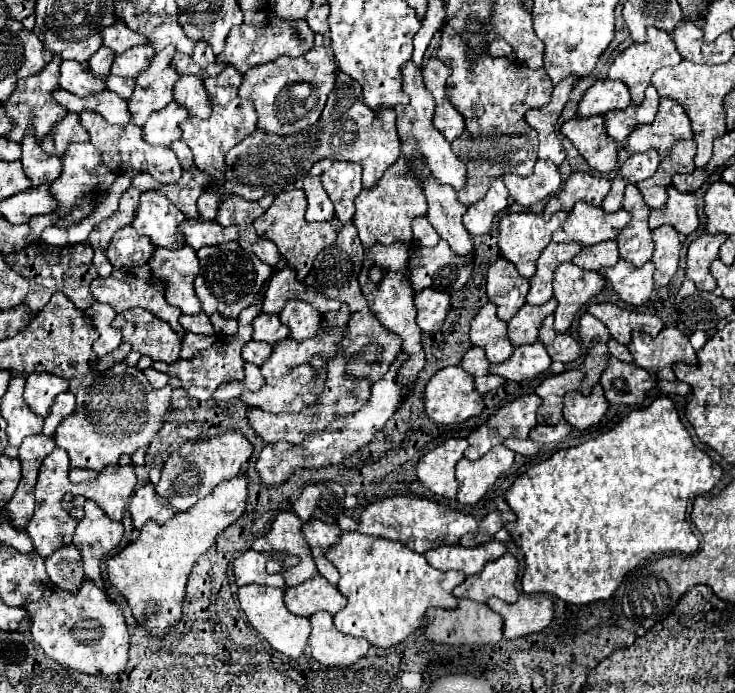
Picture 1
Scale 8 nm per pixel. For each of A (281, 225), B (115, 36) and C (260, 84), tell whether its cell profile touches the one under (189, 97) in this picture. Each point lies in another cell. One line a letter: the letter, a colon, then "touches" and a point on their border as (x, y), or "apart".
A: apart
B: apart
C: apart

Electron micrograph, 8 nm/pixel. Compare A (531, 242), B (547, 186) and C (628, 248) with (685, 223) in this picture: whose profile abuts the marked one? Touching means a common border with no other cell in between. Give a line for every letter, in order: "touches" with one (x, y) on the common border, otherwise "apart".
A: apart
B: apart
C: touches (647, 220)

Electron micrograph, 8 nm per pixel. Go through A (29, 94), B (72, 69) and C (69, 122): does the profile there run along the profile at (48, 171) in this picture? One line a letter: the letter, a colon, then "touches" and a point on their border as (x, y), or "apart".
A: touches (33, 134)
B: apart
C: touches (46, 152)

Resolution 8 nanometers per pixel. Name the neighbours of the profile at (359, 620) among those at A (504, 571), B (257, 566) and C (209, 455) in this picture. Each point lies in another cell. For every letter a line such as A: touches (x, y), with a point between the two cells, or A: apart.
A: touches (455, 587)
B: apart
C: apart

